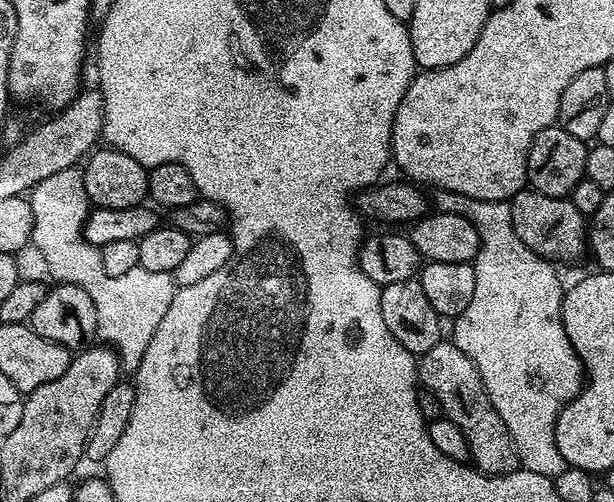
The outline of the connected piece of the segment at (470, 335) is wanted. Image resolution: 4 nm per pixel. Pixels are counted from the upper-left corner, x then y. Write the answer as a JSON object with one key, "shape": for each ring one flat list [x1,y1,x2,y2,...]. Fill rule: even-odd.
{"shape":[[445,188,435,189,430,200,435,211,465,216,474,230,478,230,480,239,480,249,471,263,474,270,474,298,470,298,470,306,466,306,466,310,455,317,453,324,456,325,452,328,451,343,456,344,458,350,462,350,462,354,470,358,470,362,474,362,482,378,482,386,494,410,498,410,498,418,502,418,502,422,506,422,506,430,510,430,521,465,534,474,554,478,562,474,566,467,556,441,556,419,586,383,584,365,581,364,562,322,562,302,566,288,565,285,560,285,557,265,534,254,534,250,530,250,526,242,518,238,509,201,479,200]]}

